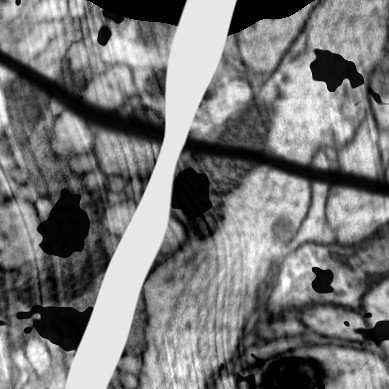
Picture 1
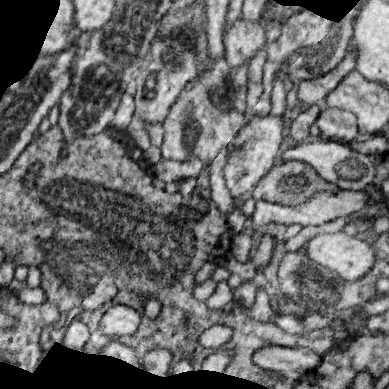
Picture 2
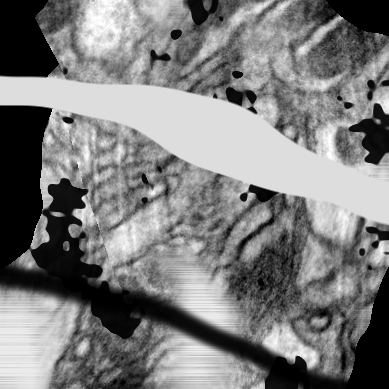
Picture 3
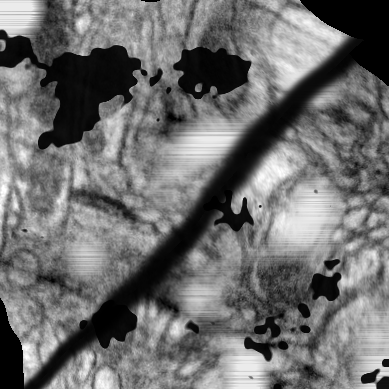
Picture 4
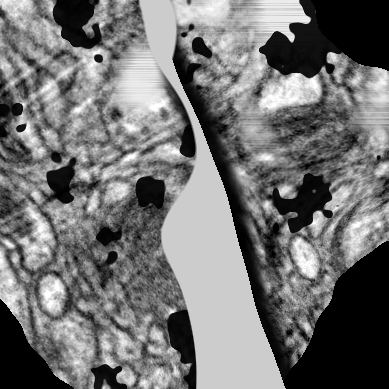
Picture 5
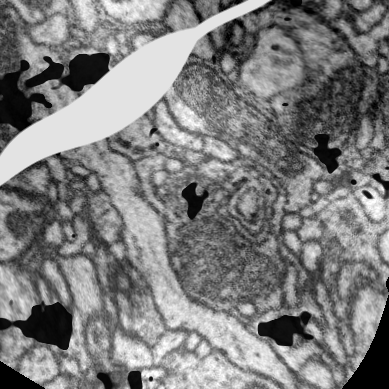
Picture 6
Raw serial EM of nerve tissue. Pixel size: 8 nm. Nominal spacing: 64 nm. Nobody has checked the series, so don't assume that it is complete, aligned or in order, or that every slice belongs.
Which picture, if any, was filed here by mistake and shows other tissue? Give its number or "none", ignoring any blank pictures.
1

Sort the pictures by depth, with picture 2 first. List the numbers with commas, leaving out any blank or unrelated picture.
2, 4, 5, 3, 6

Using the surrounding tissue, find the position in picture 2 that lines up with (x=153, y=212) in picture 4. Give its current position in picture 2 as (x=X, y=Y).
(x=170, y=172)

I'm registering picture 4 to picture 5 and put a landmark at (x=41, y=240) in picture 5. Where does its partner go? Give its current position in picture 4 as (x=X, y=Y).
(x=47, y=226)

